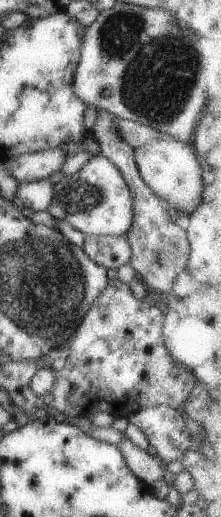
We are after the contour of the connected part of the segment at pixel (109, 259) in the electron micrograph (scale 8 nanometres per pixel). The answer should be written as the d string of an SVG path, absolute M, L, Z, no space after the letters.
M87 235L83 251L105 270L118 270L130 262L132 251L127 235Z

